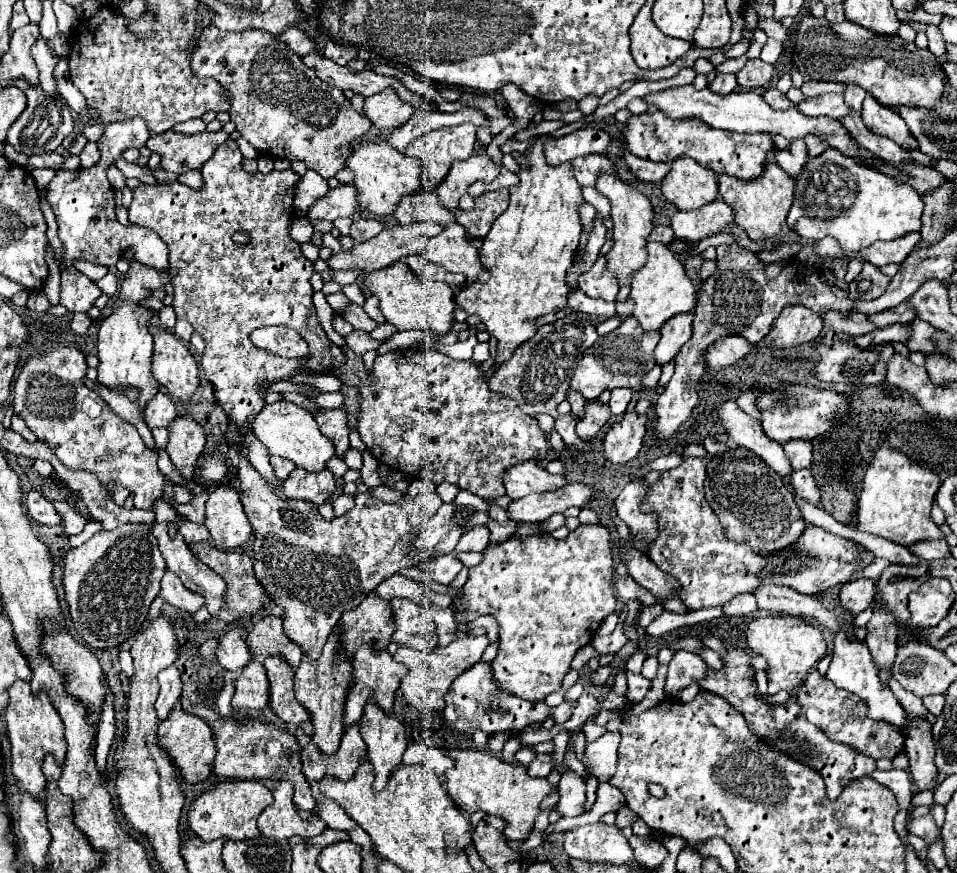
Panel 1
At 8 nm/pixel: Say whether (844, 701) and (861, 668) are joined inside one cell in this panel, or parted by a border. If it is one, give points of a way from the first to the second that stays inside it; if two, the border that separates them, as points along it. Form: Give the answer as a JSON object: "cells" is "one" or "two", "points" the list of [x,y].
{"cells":"two","points":[[826,675],[838,688],[852,691],[865,701],[870,718],[889,722],[901,729],[901,731],[906,732]]}

